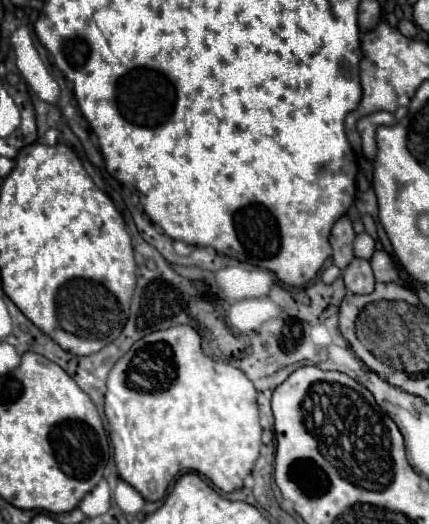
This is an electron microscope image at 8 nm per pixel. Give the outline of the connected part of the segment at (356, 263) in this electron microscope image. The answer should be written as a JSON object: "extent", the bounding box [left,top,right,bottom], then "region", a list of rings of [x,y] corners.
{"extent":[343,259,371,293],"region":[[[353,259],[343,271],[345,287],[351,293],[369,293],[371,291],[371,265],[365,259]]]}

